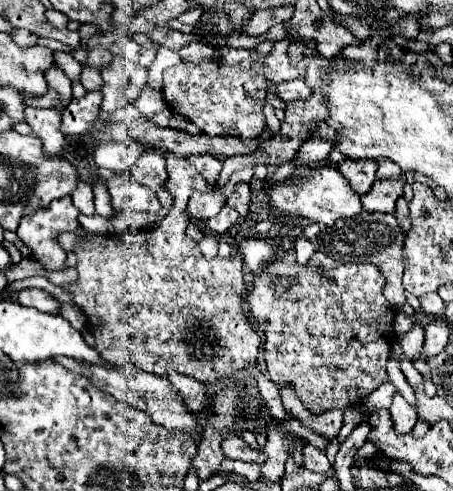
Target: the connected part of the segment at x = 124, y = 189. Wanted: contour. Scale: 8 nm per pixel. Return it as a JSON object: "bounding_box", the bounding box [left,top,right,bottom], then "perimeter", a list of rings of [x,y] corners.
{"bounding_box":[108,170,162,214],"perimeter":[[[128,170],[116,172],[108,180],[108,192],[110,192],[112,208],[116,214],[136,212],[136,210],[148,210],[148,212],[162,210],[156,194],[136,182],[132,182],[132,176]]]}

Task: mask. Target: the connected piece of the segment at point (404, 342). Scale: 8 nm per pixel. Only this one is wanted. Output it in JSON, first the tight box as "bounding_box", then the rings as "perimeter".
{"bounding_box":[400,322,424,360],"perimeter":[[[414,322],[412,328],[400,336],[400,346],[404,348],[404,354],[412,360],[424,344],[424,326],[420,322]]]}

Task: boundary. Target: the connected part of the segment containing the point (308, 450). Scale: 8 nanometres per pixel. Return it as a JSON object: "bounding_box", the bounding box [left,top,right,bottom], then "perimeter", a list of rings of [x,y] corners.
{"bounding_box":[302,444,332,472],"perimeter":[[[312,444],[304,446],[302,456],[304,456],[304,468],[308,468],[312,472],[328,472],[332,468],[326,454],[322,450],[318,450],[316,446],[312,446]]]}

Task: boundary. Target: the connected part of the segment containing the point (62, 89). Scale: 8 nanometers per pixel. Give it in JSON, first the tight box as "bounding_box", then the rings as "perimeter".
{"bounding_box":[44,66,72,112],"perimeter":[[[50,66],[46,72],[44,72],[44,76],[46,76],[46,82],[48,82],[48,88],[50,90],[54,90],[58,96],[60,96],[60,102],[58,102],[58,106],[54,106],[58,112],[62,112],[68,104],[70,104],[70,100],[72,100],[72,92],[70,92],[70,86],[72,86],[72,82],[68,80],[68,76],[62,72],[62,68],[58,68],[58,66]]]}

